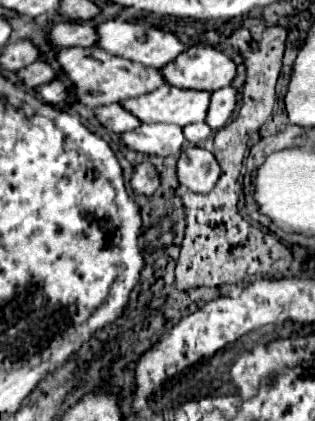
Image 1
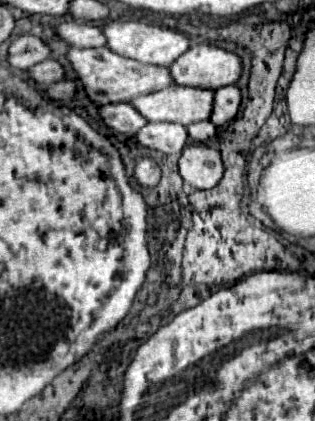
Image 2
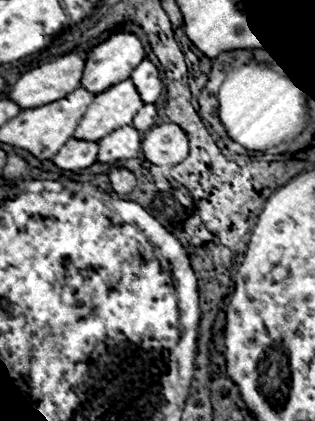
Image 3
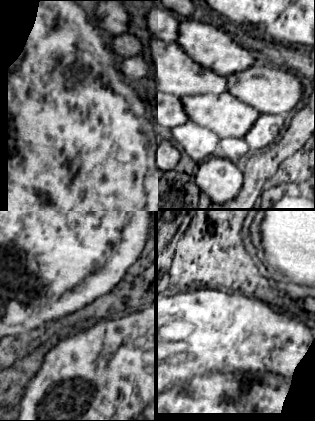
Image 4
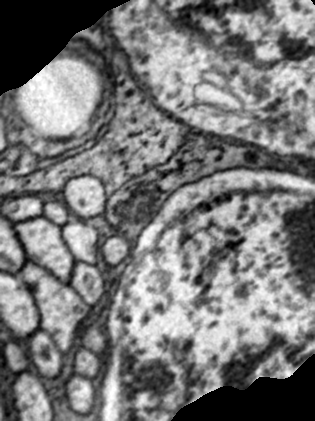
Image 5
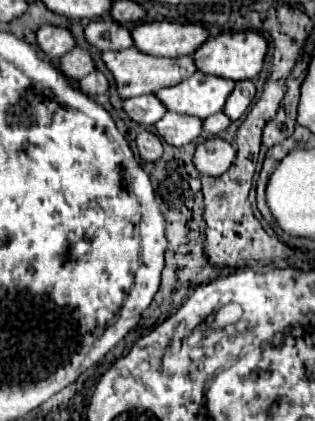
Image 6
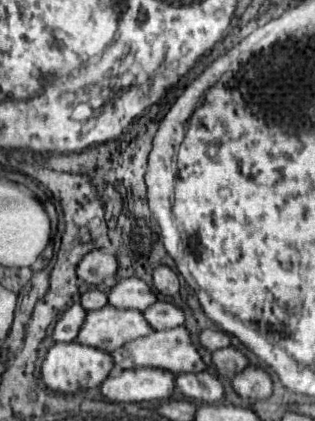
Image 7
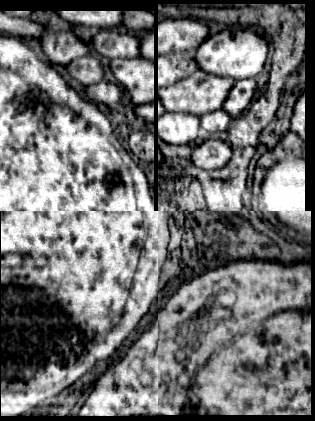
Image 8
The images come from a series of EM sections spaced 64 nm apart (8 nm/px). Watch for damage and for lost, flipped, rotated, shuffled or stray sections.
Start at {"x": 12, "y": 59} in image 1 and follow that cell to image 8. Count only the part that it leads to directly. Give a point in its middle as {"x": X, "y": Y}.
{"x": 59, "y": 47}

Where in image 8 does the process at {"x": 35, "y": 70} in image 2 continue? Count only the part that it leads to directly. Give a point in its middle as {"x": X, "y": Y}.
{"x": 88, "y": 70}

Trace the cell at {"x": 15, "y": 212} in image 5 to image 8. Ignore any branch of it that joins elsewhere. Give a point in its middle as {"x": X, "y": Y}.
{"x": 243, "y": 93}

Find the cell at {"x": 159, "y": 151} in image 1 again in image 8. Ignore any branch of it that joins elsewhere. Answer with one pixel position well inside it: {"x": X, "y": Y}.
{"x": 176, "y": 129}

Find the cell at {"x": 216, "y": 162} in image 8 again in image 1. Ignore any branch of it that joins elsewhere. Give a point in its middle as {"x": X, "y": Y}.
{"x": 198, "y": 170}

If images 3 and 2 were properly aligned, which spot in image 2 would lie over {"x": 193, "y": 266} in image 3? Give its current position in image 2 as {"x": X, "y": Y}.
{"x": 151, "y": 276}

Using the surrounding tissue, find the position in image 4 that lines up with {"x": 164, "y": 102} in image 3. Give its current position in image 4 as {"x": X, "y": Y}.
{"x": 252, "y": 156}

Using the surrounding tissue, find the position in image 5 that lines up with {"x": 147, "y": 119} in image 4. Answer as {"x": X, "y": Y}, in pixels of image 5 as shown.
{"x": 118, "y": 296}

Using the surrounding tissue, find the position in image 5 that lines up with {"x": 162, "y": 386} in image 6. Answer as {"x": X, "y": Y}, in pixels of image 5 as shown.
{"x": 300, "y": 108}

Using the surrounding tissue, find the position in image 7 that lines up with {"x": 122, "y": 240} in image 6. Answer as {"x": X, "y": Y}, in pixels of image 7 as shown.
{"x": 193, "y": 181}

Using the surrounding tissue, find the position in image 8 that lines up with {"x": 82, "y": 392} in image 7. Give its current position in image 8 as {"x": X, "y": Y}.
{"x": 221, "y": 31}

